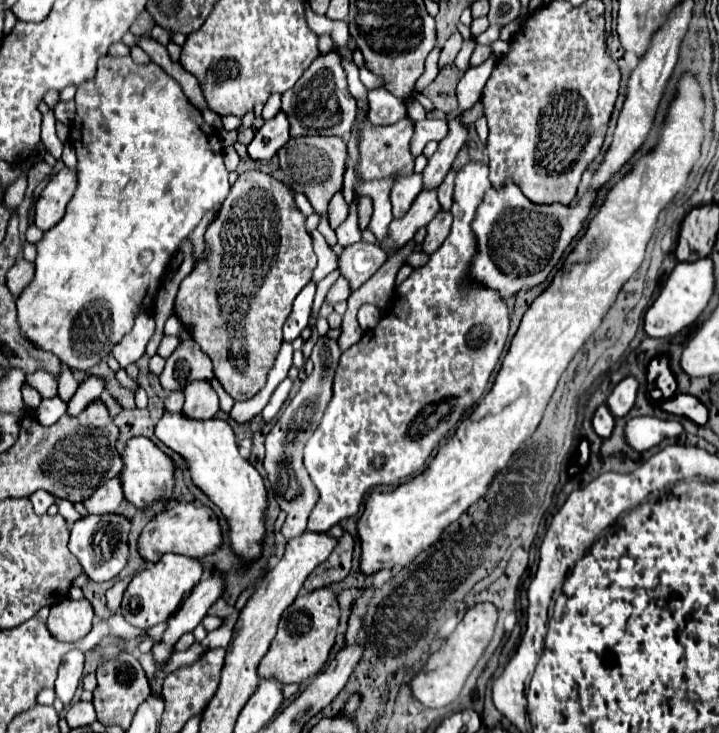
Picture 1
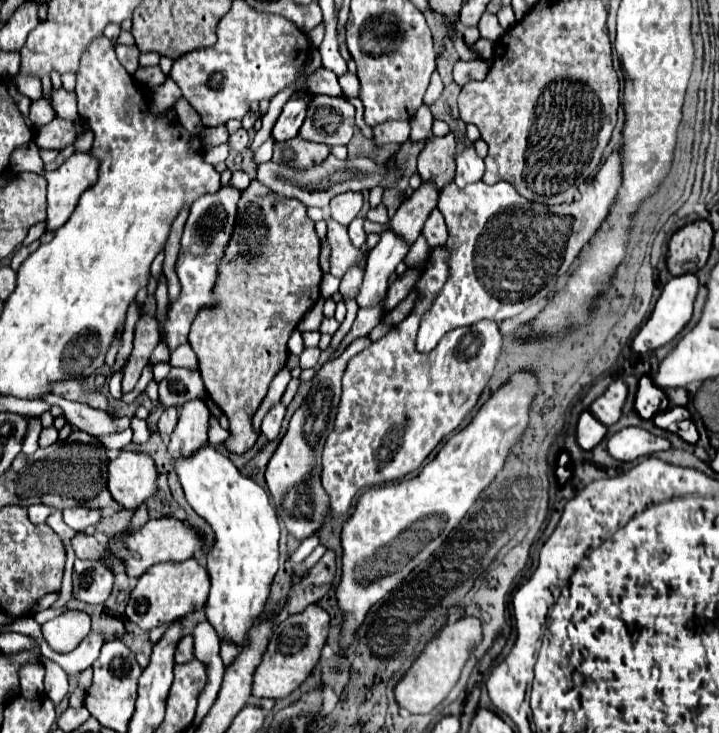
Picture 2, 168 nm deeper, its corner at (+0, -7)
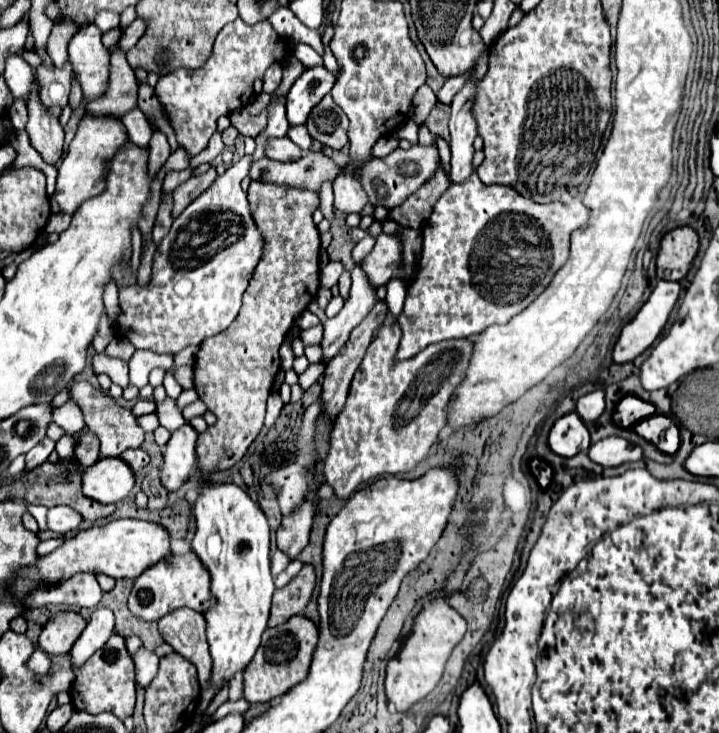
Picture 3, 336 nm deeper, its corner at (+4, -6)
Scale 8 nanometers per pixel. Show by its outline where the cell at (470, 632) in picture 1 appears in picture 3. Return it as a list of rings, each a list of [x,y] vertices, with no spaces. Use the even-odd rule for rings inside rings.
[[[434,600],[424,606],[424,610],[414,620],[412,634],[386,668],[386,698],[396,706],[396,710],[410,710],[436,688],[454,646],[464,638],[464,634],[466,620],[456,610],[452,610],[446,600]]]

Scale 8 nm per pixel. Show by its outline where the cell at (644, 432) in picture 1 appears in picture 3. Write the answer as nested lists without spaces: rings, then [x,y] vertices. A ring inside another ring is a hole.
[[[608,436],[608,438],[592,444],[590,450],[588,450],[588,456],[596,464],[608,468],[608,466],[620,466],[624,462],[640,460],[644,454],[642,454],[640,446],[630,444],[626,438],[622,438],[622,436]]]

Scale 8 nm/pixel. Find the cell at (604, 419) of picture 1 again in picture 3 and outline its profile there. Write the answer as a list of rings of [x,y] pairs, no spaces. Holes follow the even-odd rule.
[[[570,412],[556,420],[556,424],[550,430],[548,444],[556,454],[570,458],[590,448],[590,432],[582,418],[578,418],[576,412]]]

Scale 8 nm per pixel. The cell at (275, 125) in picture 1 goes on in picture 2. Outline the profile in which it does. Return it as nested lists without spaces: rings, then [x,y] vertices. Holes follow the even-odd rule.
[[[306,95],[300,99],[290,99],[284,105],[284,109],[282,109],[282,113],[272,129],[272,135],[276,141],[286,141],[286,139],[292,139],[298,135],[304,119],[306,119],[308,103],[310,103],[310,97]]]

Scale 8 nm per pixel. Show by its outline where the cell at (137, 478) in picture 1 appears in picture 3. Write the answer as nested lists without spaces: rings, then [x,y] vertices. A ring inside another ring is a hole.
[[[100,458],[82,476],[82,492],[102,504],[126,500],[134,484],[134,470],[122,458]]]

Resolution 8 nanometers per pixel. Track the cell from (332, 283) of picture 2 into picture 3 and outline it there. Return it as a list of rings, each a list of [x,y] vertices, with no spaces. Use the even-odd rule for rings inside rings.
[[[354,266],[350,270],[350,278],[352,278],[350,298],[334,318],[326,317],[324,310],[318,308],[316,300],[308,305],[307,310],[316,314],[324,326],[322,360],[332,360],[338,354],[338,350],[346,344],[350,332],[364,320],[364,316],[372,310],[372,306],[378,300],[374,286],[370,286],[370,278],[366,278],[366,272],[360,266]]]

